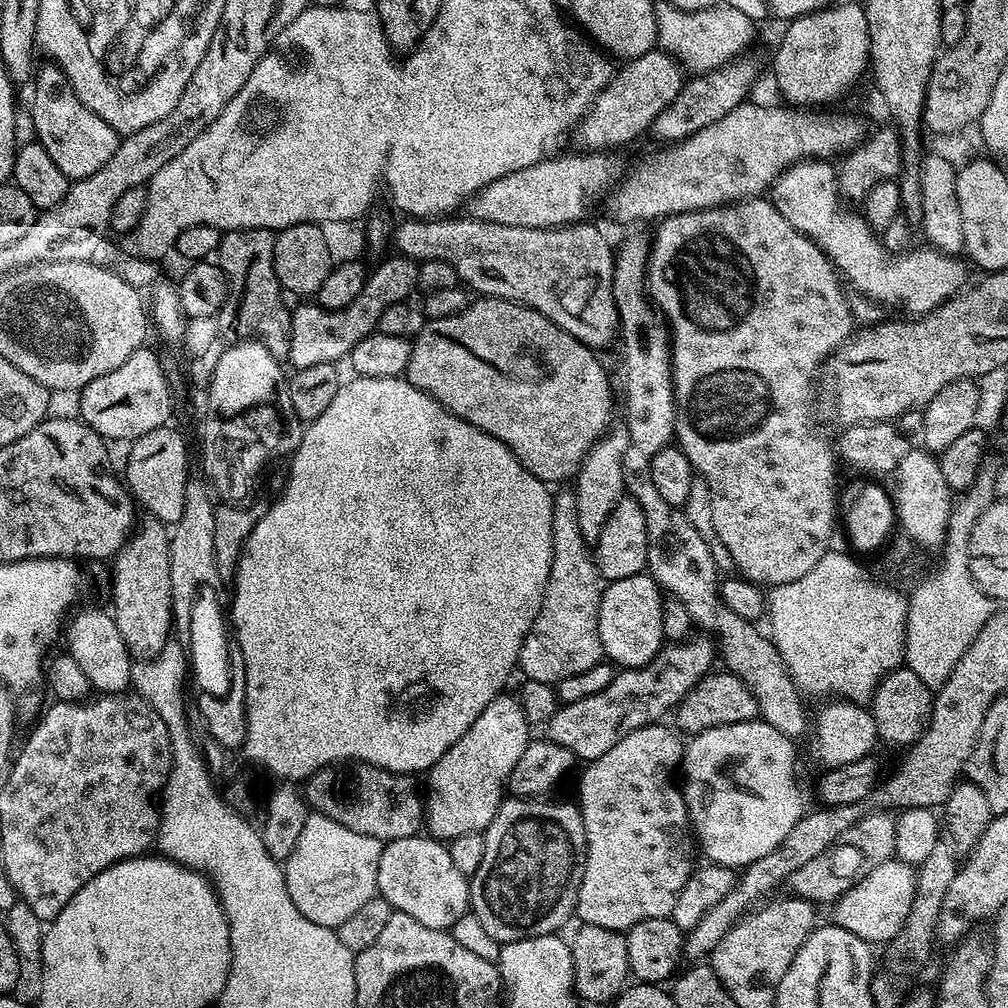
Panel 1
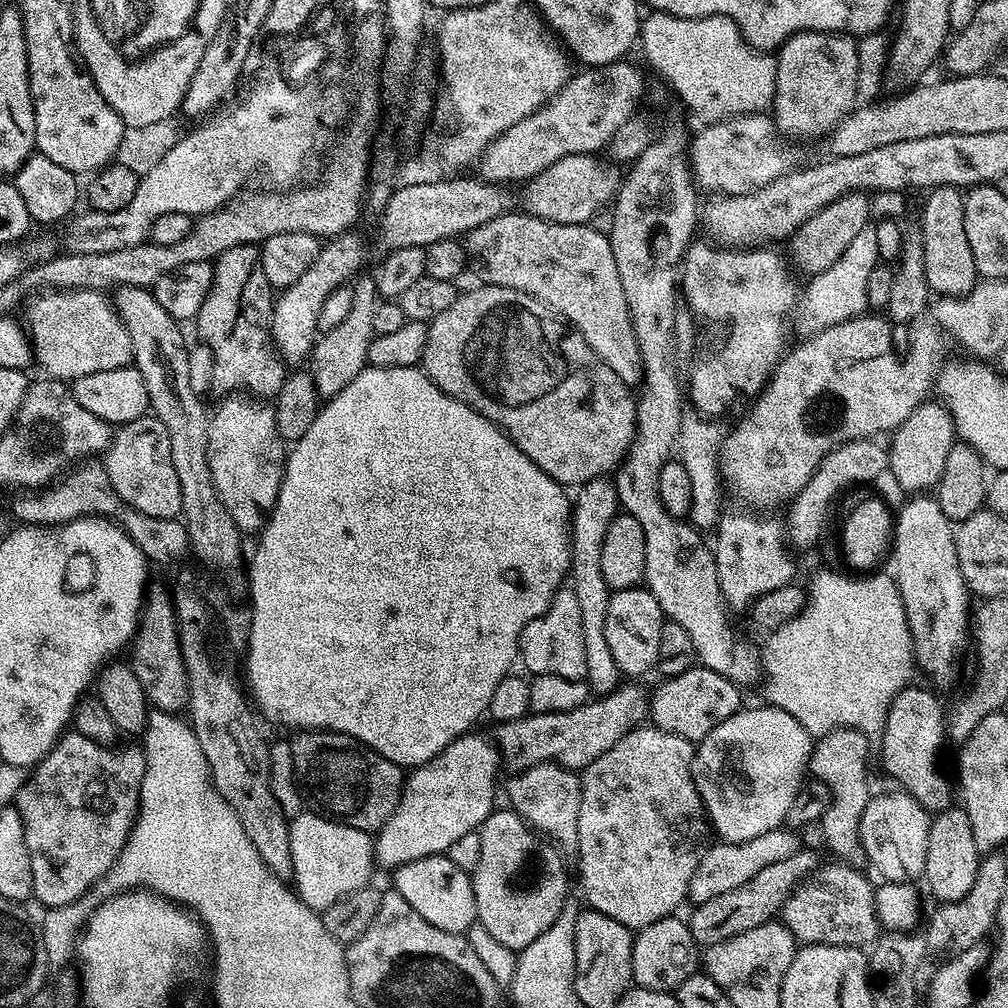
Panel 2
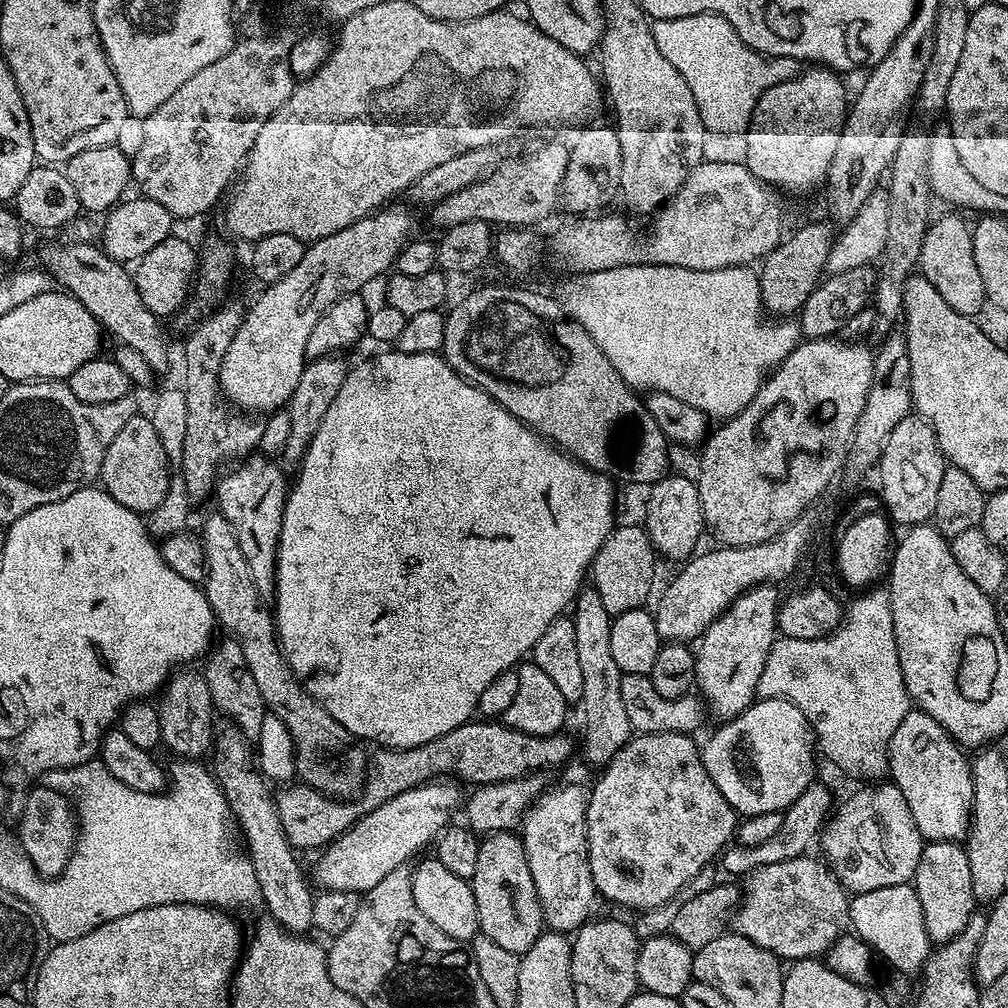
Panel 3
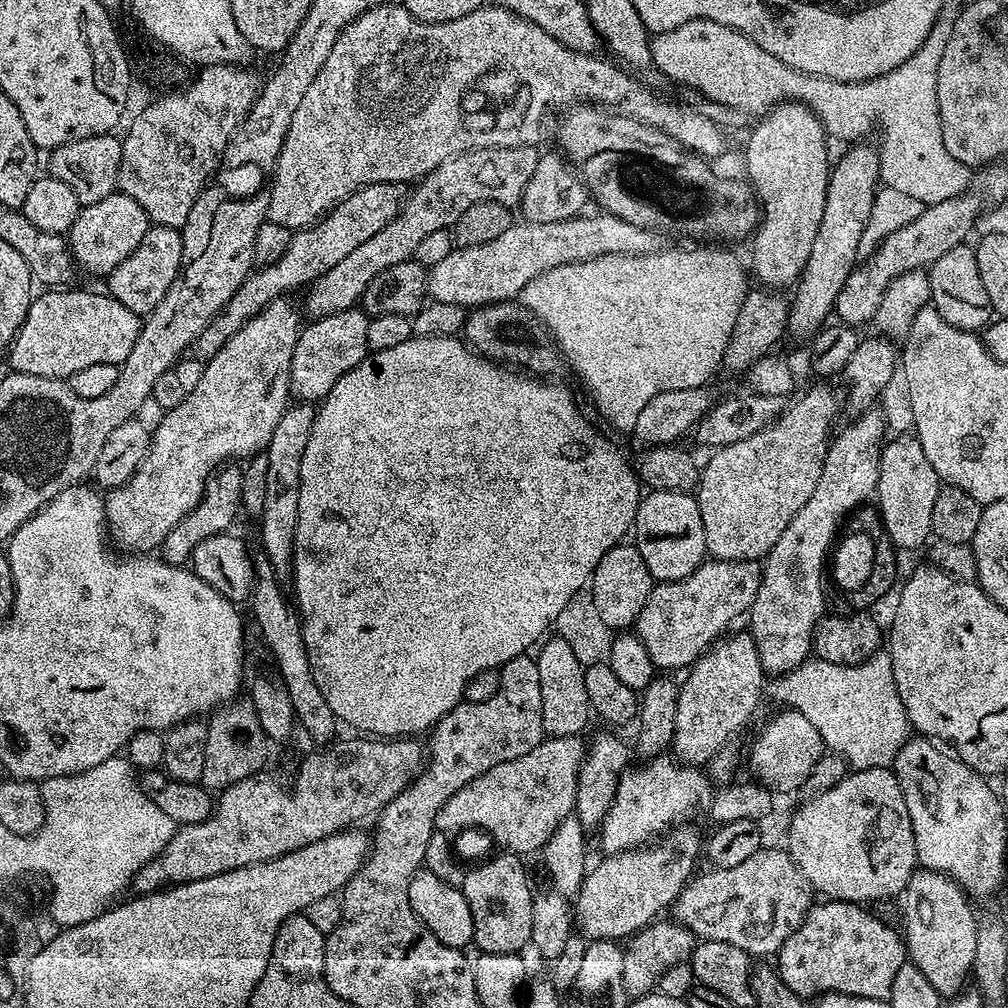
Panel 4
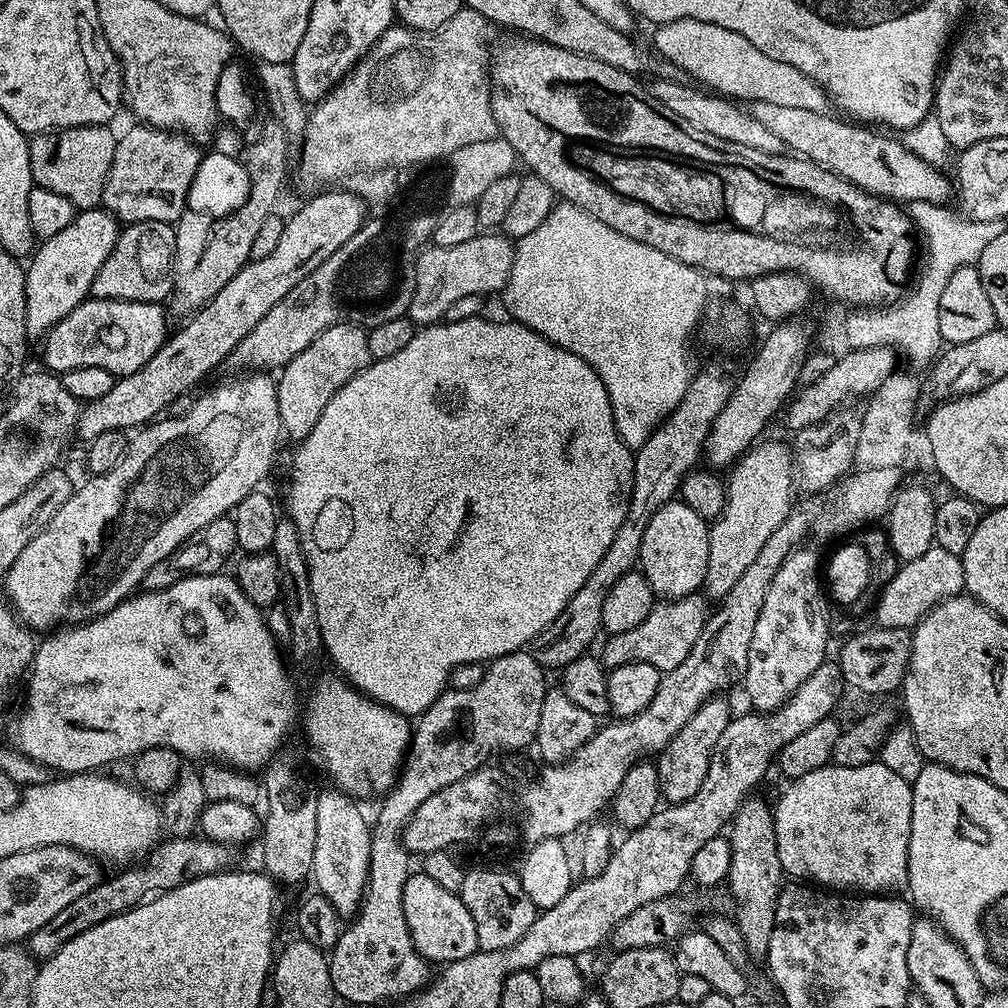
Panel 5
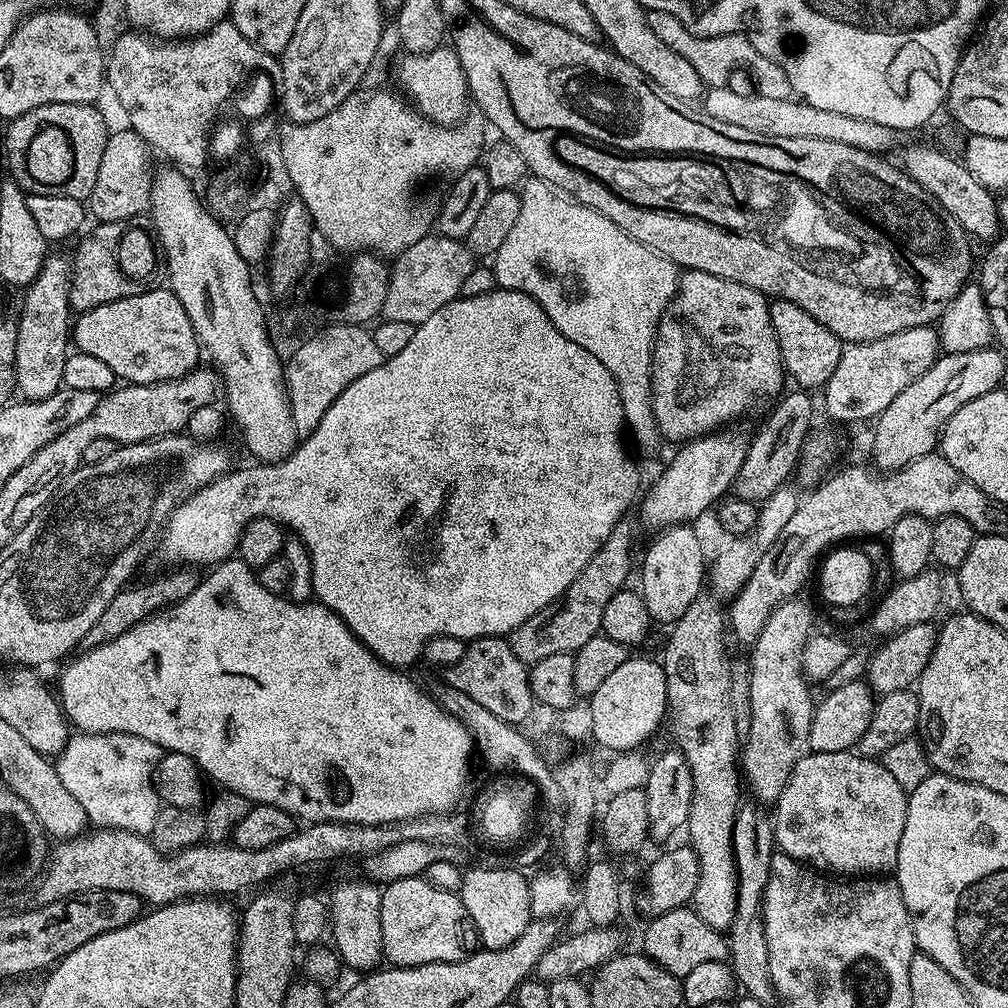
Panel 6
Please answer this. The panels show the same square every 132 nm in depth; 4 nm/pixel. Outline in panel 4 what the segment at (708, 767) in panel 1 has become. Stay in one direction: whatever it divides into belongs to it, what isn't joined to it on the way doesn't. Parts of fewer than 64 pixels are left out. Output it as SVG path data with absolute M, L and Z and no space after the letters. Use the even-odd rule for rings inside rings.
M780 710L780 713L753 738L752 749L748 752L748 768L752 771L751 779L763 788L770 789L773 794L799 793L803 789L806 778L810 778L810 770L814 770L818 758L822 758L825 754L826 749L822 742L822 734L818 734L818 730L814 730L811 722L806 722L803 714L791 710Z

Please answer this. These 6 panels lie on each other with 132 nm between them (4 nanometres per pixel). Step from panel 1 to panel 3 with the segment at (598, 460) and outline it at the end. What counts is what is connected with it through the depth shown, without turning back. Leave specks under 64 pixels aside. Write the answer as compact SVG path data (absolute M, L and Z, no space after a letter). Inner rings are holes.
M588 586L576 597L571 619L574 622L574 642L578 642L578 663L582 669L582 694L578 707L584 711L584 760L588 764L603 766L634 735L630 718L626 718L626 710L622 707L622 673L610 650L613 617L609 616L606 606L602 606L602 598L598 598L595 588Z

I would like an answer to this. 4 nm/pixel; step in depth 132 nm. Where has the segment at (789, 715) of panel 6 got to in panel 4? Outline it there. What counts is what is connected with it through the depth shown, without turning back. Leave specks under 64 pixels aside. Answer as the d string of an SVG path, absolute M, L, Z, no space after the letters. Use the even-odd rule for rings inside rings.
M869 410L859 413L853 420L856 420L853 424L846 425L841 432L839 429L831 437L826 458L822 462L822 478L818 478L814 494L810 494L806 506L794 514L790 526L782 530L782 538L774 542L762 560L758 594L750 609L750 635L756 643L758 658L765 673L772 678L794 670L813 655L816 625L826 612L826 561L838 536L836 527L843 525L846 518L876 490L880 477L880 449L886 440L885 414L880 410Z

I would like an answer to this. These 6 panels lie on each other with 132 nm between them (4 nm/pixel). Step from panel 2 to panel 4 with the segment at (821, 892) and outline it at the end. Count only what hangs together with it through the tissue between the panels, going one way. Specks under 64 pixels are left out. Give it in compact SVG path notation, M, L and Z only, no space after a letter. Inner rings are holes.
M762 846L746 862L729 868L713 867L712 872L701 871L693 875L685 884L674 905L675 919L685 924L700 940L730 942L738 950L747 952L752 958L772 958L779 953L781 946L804 923L806 914L814 903L814 889L810 881L798 870L796 863L789 858L783 847Z

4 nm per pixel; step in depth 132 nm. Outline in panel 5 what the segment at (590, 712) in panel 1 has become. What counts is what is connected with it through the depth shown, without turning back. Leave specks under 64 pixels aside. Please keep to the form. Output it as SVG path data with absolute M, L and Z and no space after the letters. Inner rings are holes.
M196 834L173 835L169 839L162 841L160 845L157 843L147 853L149 856L145 858L144 864L138 865L137 868L128 868L125 872L110 877L109 880L108 877L101 879L100 883L95 884L89 892L82 894L82 898L70 902L70 906L66 906L66 910L60 912L59 923L55 926L39 928L30 937L31 955L36 958L47 958L61 948L69 938L78 935L82 930L110 916L116 916L119 912L128 912L129 909L143 904L145 900L156 900L161 894L177 888L179 884L184 884L187 880L197 880L199 876L213 876L216 872L223 872L229 867L229 845L217 840L201 838Z

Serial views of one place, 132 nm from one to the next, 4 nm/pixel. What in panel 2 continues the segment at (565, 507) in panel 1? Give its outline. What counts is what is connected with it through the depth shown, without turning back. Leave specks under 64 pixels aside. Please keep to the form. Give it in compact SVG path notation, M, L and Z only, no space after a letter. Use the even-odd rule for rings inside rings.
M561 586L554 594L550 606L538 618L534 618L520 635L519 659L529 668L532 676L558 674L558 678L584 680L586 677L586 642L582 642L582 613L578 606L578 594L570 586Z

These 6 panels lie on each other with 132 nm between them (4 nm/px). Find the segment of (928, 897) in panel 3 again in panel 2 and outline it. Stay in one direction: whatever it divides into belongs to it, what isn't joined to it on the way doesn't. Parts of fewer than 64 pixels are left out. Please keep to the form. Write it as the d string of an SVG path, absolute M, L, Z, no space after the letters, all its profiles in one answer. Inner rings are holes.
M949 806L944 811L935 813L931 822L922 880L923 883L928 883L936 902L949 904L970 894L970 886L974 886L974 878L980 869L982 853L974 844L974 830L970 830L970 818L963 807Z

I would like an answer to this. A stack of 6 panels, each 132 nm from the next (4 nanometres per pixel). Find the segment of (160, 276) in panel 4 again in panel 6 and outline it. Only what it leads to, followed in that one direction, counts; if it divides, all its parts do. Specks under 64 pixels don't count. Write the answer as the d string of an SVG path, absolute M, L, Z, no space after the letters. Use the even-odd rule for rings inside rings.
M119 220L109 224L100 222L97 228L76 248L76 257L71 257L72 281L68 306L73 313L88 312L122 298L147 292L157 283L158 244L147 227L139 228L136 222Z

